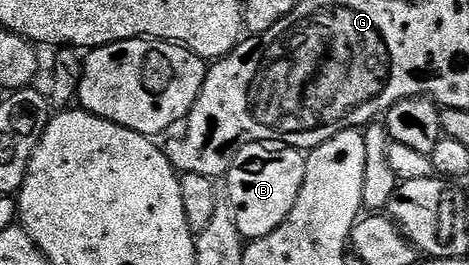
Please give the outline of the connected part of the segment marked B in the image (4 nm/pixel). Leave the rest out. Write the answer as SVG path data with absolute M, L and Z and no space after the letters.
M276 143L248 145L235 155L227 174L227 204L231 207L231 215L235 215L235 227L239 227L246 242L271 235L271 231L278 229L287 215L291 215L291 207L295 207L295 199L299 199L303 187L305 159L302 150Z

